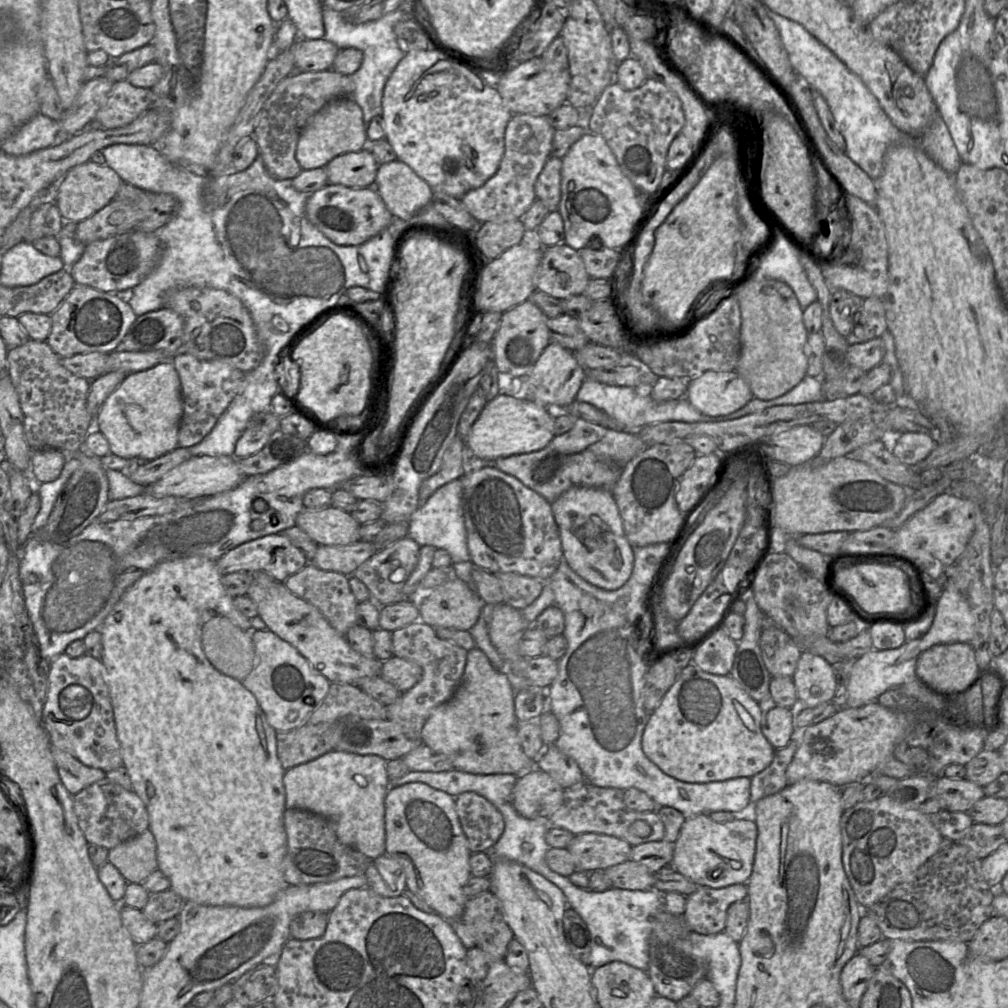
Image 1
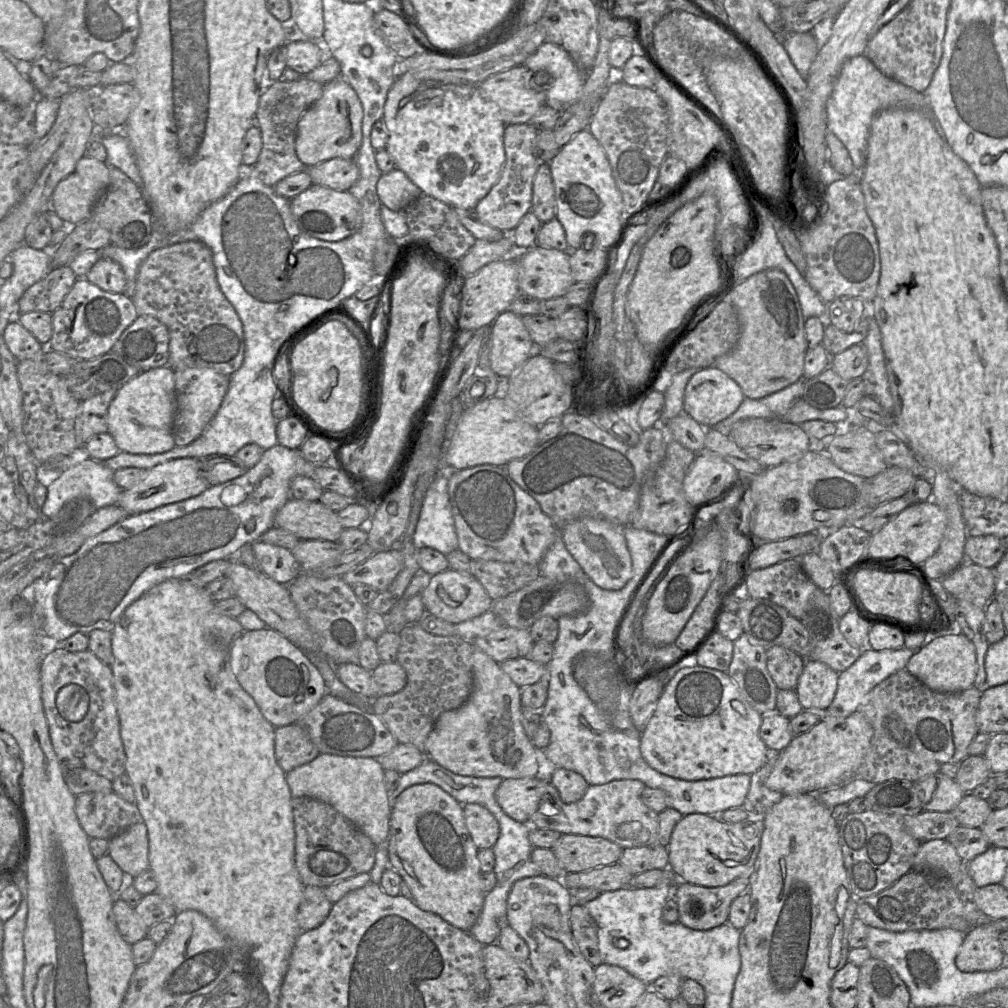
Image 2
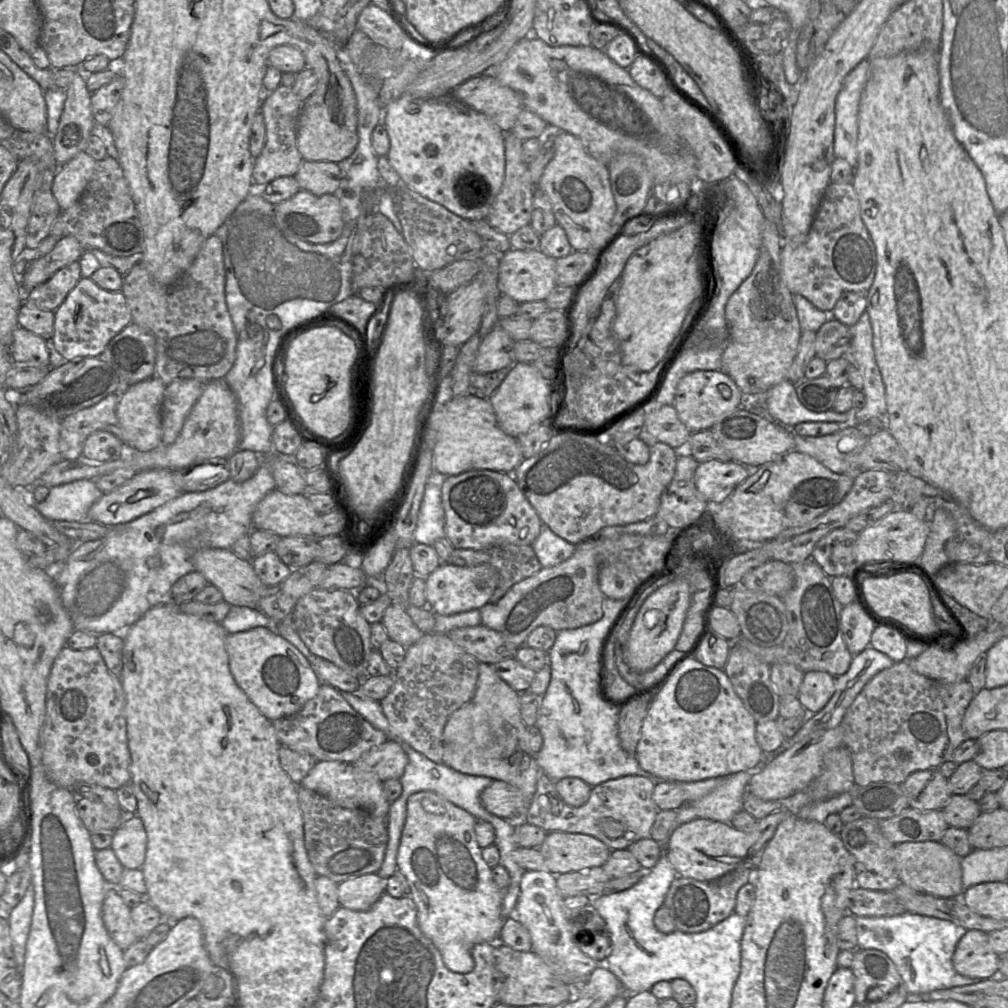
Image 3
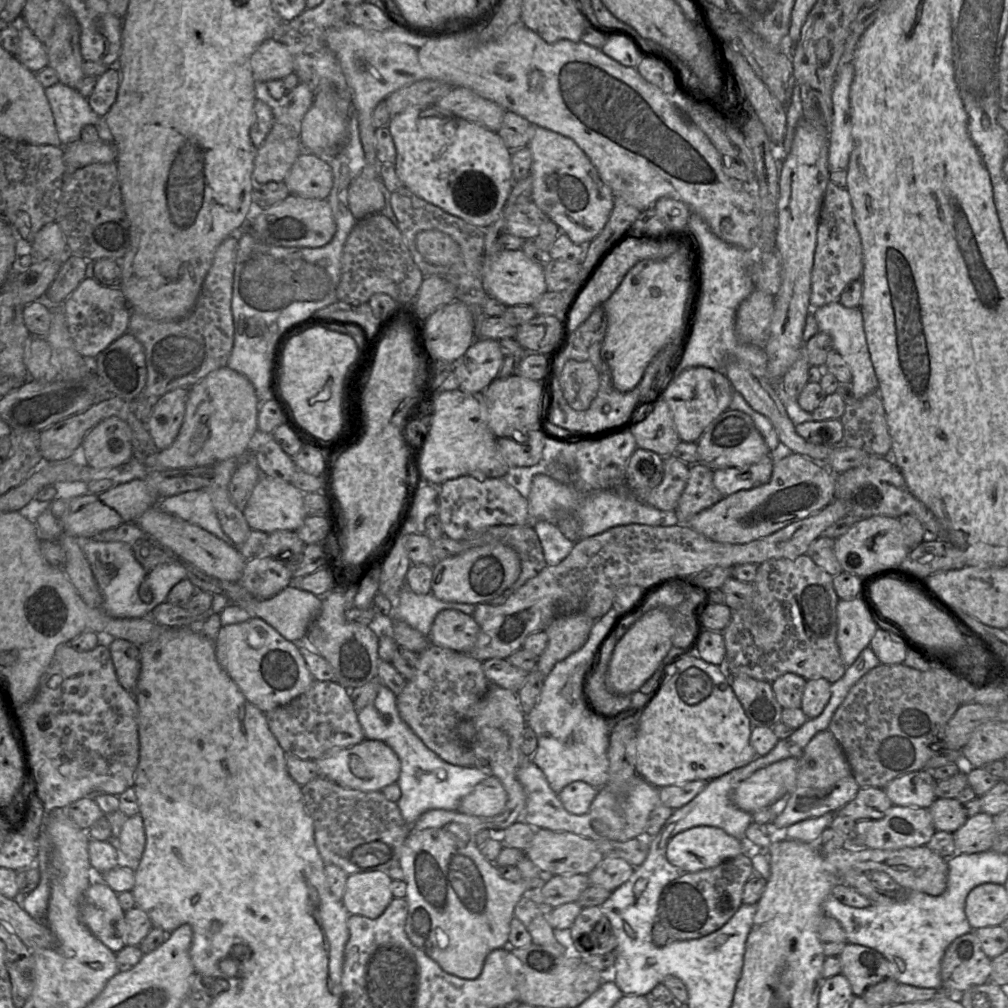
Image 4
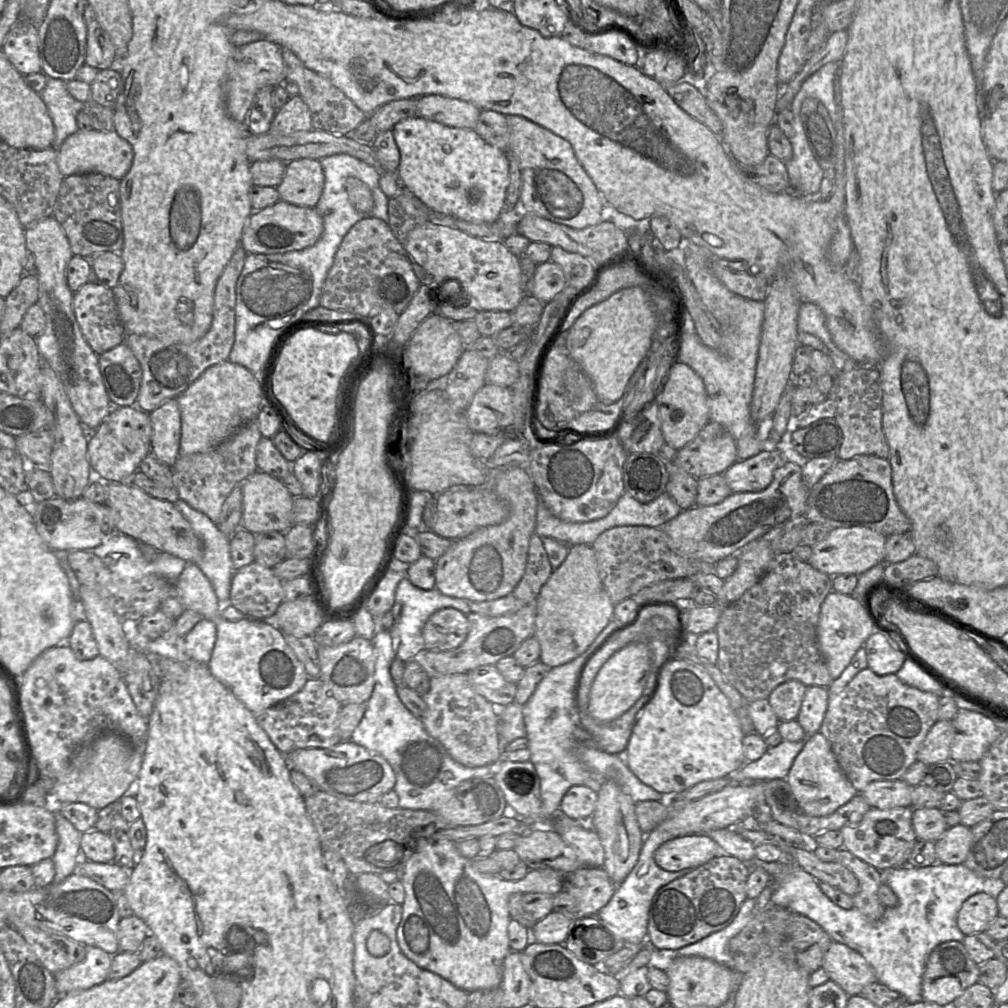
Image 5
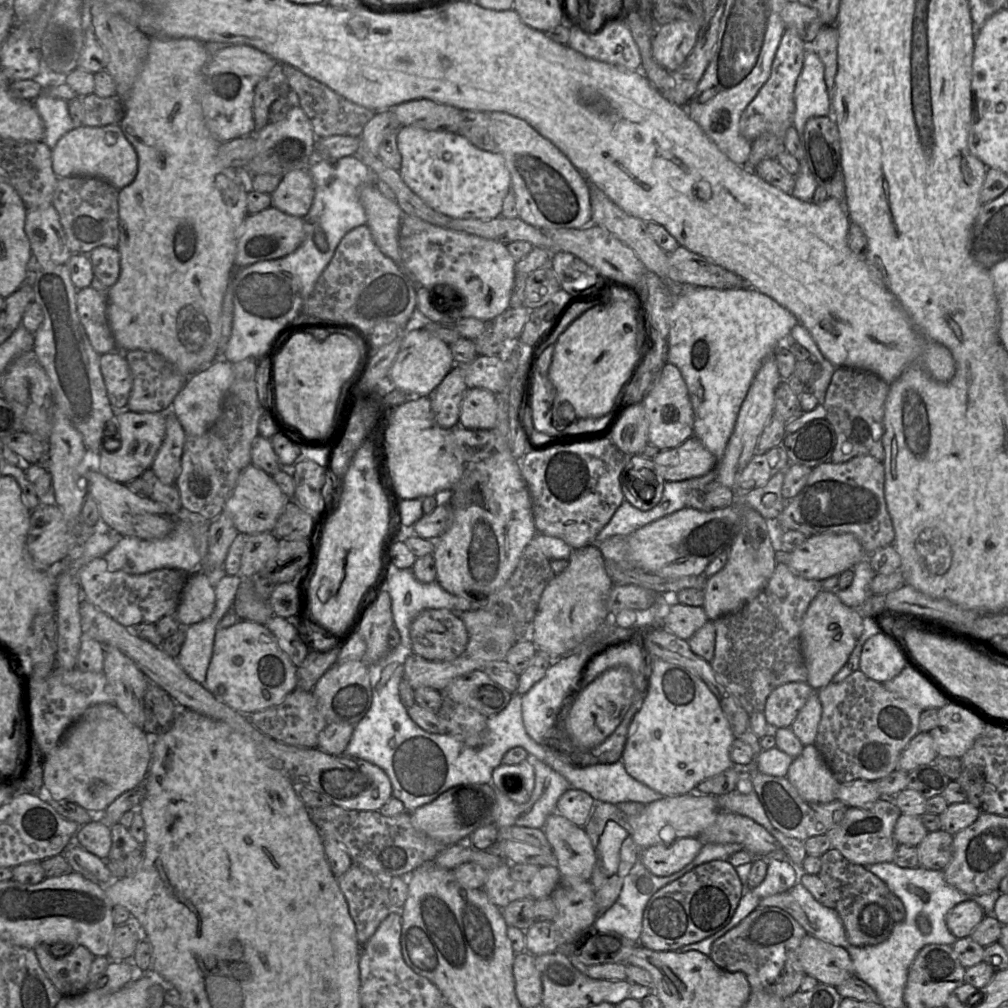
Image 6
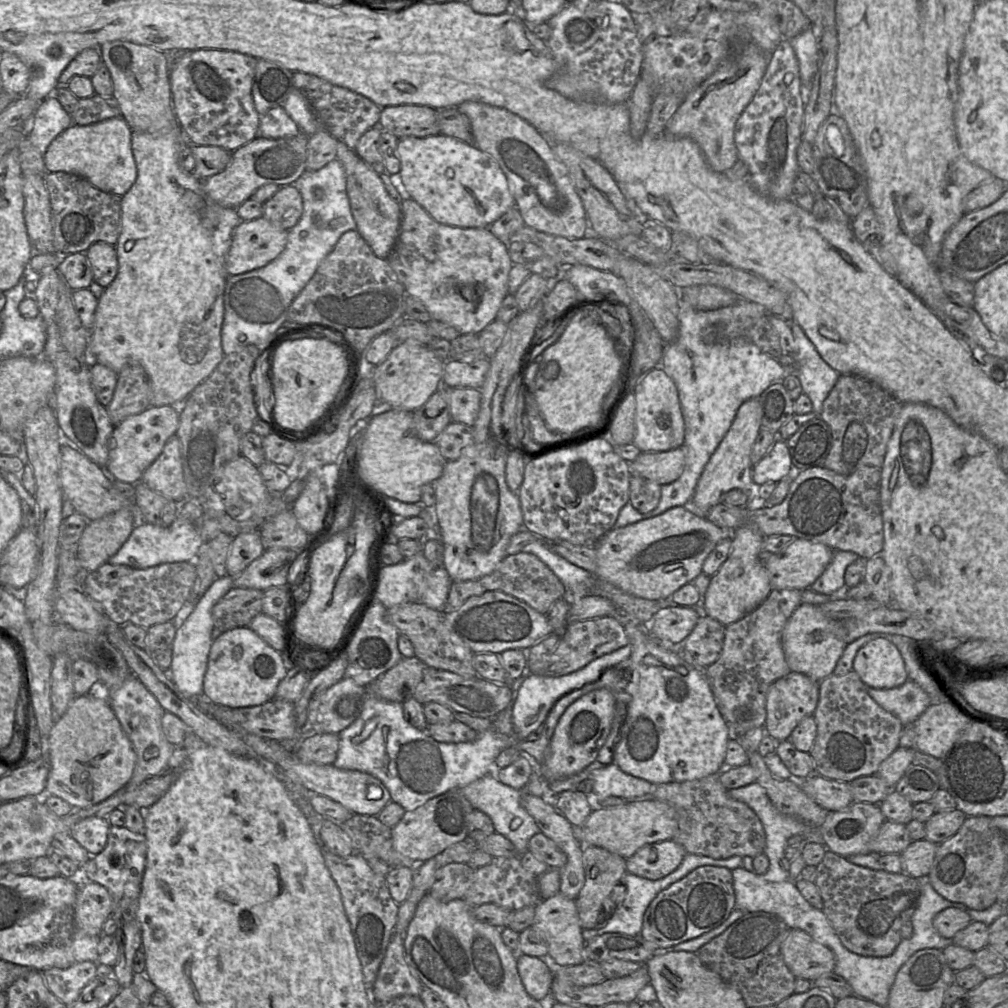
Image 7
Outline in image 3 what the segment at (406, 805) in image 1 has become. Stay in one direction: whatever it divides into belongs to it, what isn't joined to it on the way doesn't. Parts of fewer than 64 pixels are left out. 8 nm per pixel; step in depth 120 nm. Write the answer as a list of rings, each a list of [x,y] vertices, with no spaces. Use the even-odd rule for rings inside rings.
[[[420,791],[413,793],[407,799],[407,813],[403,826],[400,844],[397,853],[397,869],[406,877],[411,889],[411,898],[417,907],[417,922],[421,932],[434,944],[441,954],[444,965],[452,972],[467,974],[474,969],[474,960],[471,956],[471,948],[479,943],[489,943],[500,936],[504,925],[502,916],[502,901],[505,890],[501,890],[495,884],[490,868],[482,857],[482,848],[478,845],[474,826],[477,819],[466,810],[456,806],[443,796],[432,791]]]

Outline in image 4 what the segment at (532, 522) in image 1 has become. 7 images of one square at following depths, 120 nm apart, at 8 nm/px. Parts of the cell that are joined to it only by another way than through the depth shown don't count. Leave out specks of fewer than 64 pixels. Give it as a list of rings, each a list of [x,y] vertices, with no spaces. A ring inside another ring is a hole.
[[[465,475],[448,480],[438,487],[438,516],[444,535],[453,540],[465,540],[491,526],[531,523],[528,499],[524,498],[503,477],[479,480]]]

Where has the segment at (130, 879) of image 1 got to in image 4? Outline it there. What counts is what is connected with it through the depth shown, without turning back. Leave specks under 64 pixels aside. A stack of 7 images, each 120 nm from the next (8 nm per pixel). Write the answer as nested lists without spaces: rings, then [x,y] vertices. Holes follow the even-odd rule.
[[[140,814],[128,817],[115,841],[121,856],[140,860],[146,844],[143,819]]]

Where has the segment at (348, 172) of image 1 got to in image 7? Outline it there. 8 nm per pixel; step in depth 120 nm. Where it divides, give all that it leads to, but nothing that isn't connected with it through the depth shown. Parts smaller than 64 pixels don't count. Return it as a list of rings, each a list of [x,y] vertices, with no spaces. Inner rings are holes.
[[[292,184],[281,186],[263,204],[263,216],[284,230],[289,230],[298,222],[302,211],[302,196]]]

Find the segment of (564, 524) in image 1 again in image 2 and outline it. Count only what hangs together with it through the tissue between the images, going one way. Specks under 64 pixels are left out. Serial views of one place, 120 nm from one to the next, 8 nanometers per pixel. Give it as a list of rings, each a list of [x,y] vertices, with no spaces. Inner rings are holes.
[[[584,517],[570,522],[559,530],[567,550],[583,572],[594,584],[604,590],[620,590],[633,576],[632,560],[624,536],[624,527],[626,526],[605,519]]]

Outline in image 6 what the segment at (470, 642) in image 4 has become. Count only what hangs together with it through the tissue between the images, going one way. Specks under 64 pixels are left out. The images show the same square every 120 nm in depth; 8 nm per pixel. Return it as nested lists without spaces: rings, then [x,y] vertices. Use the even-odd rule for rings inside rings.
[[[447,609],[421,611],[410,625],[412,652],[429,661],[450,661],[461,655],[469,634],[460,613]]]

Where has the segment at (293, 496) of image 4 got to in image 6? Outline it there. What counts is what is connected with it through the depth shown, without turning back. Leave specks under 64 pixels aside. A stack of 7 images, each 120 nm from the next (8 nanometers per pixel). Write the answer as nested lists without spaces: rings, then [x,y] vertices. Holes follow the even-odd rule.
[[[251,463],[241,471],[224,511],[230,514],[240,533],[271,532],[289,500],[271,475]]]

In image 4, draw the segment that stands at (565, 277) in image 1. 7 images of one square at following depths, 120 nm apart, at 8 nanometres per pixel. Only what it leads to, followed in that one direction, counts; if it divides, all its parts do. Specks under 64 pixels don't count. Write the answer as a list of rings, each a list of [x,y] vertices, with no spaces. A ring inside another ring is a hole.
[[[503,249],[494,259],[486,259],[483,254],[482,282],[487,294],[494,297],[506,306],[532,305],[541,295],[547,291],[544,275],[544,264],[529,259],[524,252],[519,250]]]

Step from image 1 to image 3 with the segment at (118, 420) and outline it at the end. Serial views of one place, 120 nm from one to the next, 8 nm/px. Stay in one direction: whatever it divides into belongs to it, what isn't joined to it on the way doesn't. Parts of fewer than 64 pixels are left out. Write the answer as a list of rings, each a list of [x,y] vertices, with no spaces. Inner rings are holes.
[[[153,376],[123,389],[116,415],[128,435],[129,446],[145,452],[163,444],[161,406],[166,387],[159,378]]]

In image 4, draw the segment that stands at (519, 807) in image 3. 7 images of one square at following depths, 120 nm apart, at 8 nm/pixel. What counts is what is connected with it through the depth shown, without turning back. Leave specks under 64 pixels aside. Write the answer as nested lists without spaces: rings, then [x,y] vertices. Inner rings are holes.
[[[489,775],[464,796],[457,811],[480,817],[492,817],[503,812],[508,800],[501,781]]]

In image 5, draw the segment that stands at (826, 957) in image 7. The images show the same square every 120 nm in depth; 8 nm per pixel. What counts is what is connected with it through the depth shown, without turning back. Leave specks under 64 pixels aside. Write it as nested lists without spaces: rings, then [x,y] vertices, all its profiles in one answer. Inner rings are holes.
[[[832,942],[825,952],[821,967],[829,980],[839,985],[848,996],[861,995],[863,989],[876,981],[864,957],[839,942]]]

